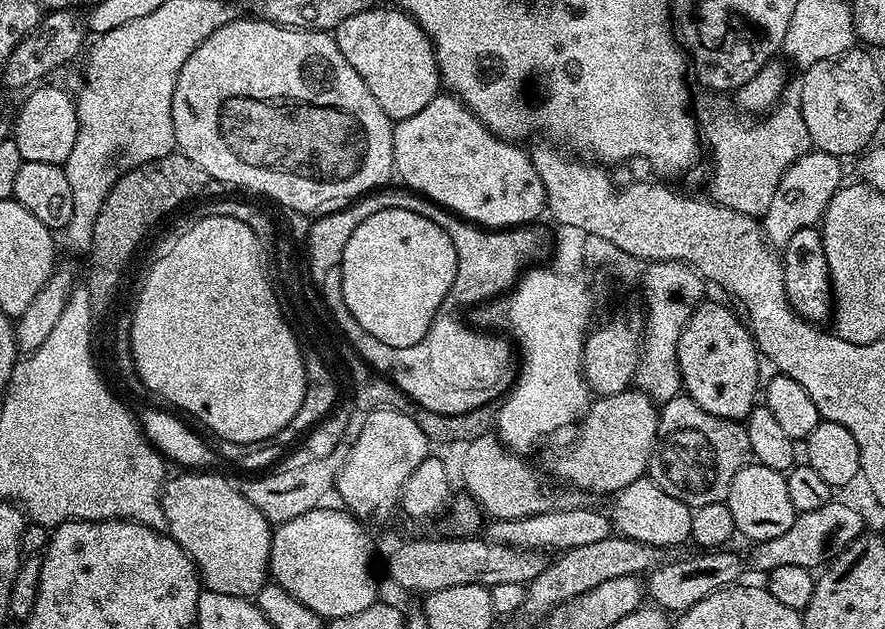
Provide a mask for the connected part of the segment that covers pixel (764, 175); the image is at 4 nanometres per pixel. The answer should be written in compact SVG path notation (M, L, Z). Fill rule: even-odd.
M714 102L706 105L701 112L698 112L698 128L707 149L708 146L710 148L712 158L711 193L709 195L715 203L723 205L724 208L738 210L739 213L759 219L767 212L781 176L796 159L813 149L810 133L800 109L795 103L781 103L765 116L755 119L758 120L756 122L748 122L749 117L747 115L735 109L730 102L729 104Z

